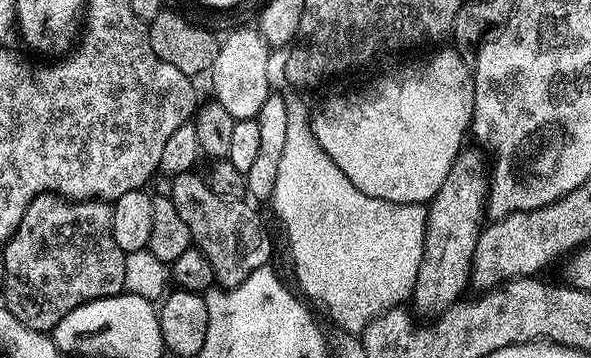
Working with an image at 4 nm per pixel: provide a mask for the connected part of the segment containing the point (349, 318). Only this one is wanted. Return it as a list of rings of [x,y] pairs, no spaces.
[[[272,50],[266,62],[269,89],[279,90],[278,95],[286,104],[286,146],[282,150],[282,162],[278,162],[278,182],[270,204],[276,207],[288,231],[292,264],[296,267],[296,280],[301,288],[299,291],[309,301],[317,300],[332,315],[337,329],[360,334],[375,316],[382,316],[391,308],[403,305],[411,297],[418,278],[418,266],[422,266],[424,261],[428,209],[423,204],[395,204],[382,198],[370,198],[362,194],[362,190],[358,190],[358,186],[354,186],[354,182],[350,182],[338,166],[334,166],[326,150],[318,146],[318,138],[312,133],[310,111],[300,101],[296,93],[299,91],[289,86],[286,78],[287,57],[287,51]]]

